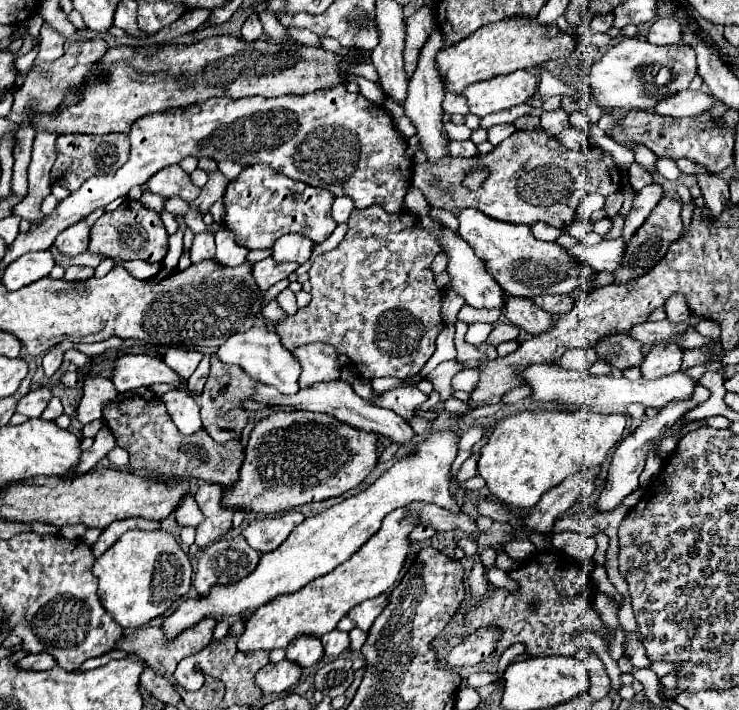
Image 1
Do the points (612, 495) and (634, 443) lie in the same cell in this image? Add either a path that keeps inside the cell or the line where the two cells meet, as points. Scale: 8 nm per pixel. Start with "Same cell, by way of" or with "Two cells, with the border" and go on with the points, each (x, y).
Same cell, by way of (618, 478)

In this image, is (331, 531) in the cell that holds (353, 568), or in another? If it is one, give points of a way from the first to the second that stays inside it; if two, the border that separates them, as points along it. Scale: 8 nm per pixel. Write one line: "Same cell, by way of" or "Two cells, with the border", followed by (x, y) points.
Two cells, with the border (302, 589), (308, 583), (327, 575), (330, 571), (336, 569), (338, 565), (347, 561), (380, 529), (382, 519), (386, 517)

